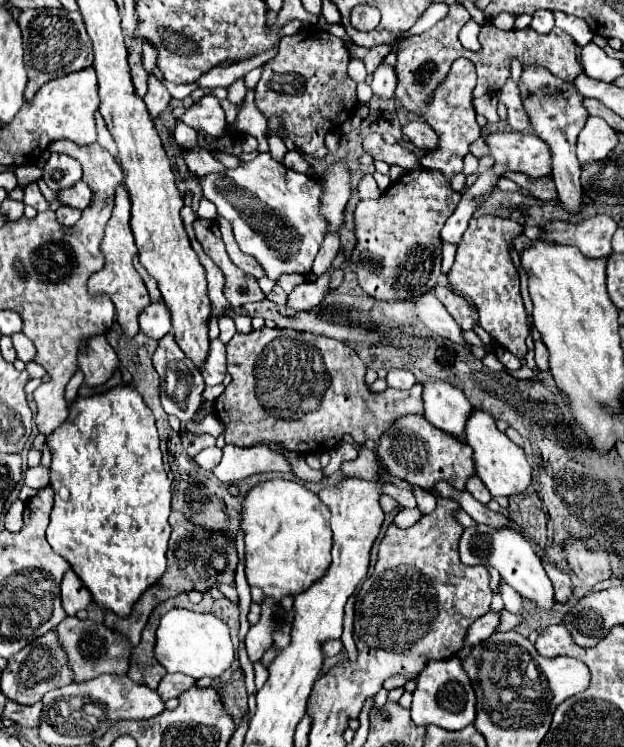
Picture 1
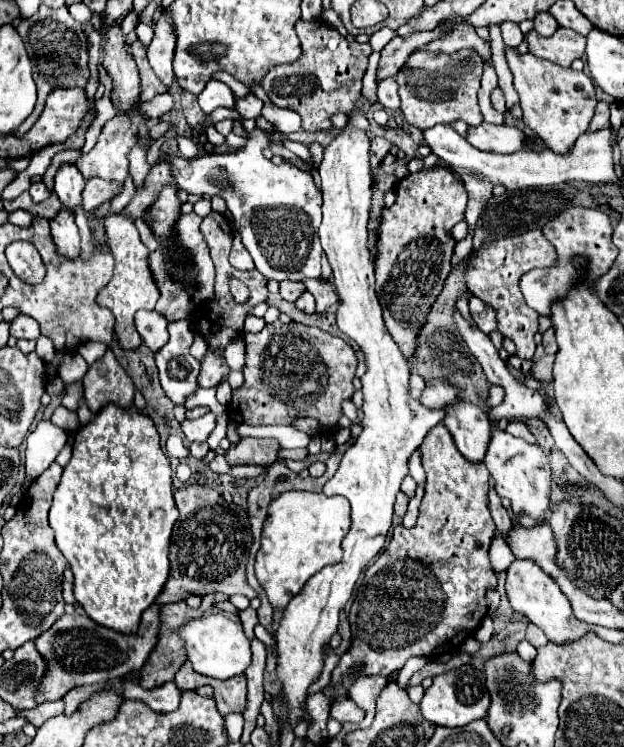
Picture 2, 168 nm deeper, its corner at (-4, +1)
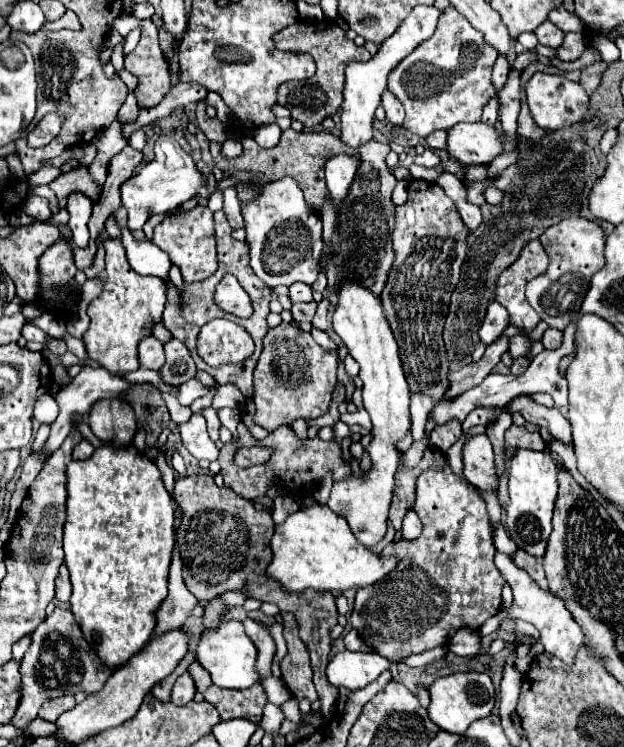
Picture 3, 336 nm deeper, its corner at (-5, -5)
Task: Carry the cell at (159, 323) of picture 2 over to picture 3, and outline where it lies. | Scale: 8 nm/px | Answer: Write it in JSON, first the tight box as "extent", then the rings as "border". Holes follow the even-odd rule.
{"extent":[138,335,164,371],"border":[[[154,335],[144,337],[138,345],[138,361],[140,367],[160,371],[164,365],[164,345]]]}

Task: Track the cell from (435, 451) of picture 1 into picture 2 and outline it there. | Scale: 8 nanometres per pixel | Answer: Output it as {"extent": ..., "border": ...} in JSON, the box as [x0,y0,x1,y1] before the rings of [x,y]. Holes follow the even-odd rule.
{"extent":[323,425,497,701],"border":[[[435,425],[421,443],[421,463],[427,473],[425,495],[421,503],[421,513],[417,525],[405,529],[397,525],[393,529],[393,539],[387,549],[379,555],[379,559],[365,571],[365,577],[357,589],[355,601],[349,611],[349,623],[353,633],[353,643],[349,651],[341,657],[339,665],[331,673],[329,685],[323,689],[325,697],[333,701],[341,701],[349,697],[349,687],[357,681],[357,677],[383,675],[389,677],[393,671],[403,669],[405,661],[411,657],[441,657],[447,653],[455,655],[467,637],[471,637],[481,619],[487,615],[485,591],[487,587],[497,585],[497,575],[489,563],[489,545],[495,535],[495,523],[487,509],[487,491],[489,491],[489,473],[483,463],[465,461],[465,457],[457,451],[451,433],[447,433],[445,425]],[[355,665],[361,669],[353,671]]]}

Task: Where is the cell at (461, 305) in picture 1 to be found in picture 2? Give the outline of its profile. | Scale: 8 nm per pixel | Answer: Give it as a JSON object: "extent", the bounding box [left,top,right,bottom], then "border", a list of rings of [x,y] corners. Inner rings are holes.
{"extent":[469,297,497,335],"border":[[[477,297],[469,299],[469,311],[471,311],[471,319],[475,321],[475,325],[479,329],[483,329],[483,333],[489,335],[491,331],[497,329],[497,325],[495,325],[495,311],[489,305],[485,305],[483,301],[479,301]]]}

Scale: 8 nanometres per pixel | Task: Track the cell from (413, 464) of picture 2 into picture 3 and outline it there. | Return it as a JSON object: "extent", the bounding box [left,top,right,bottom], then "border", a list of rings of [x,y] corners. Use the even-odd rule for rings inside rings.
{"extent":[410,395,434,441],"border":[[[412,395],[410,415],[412,415],[414,441],[418,441],[424,435],[424,427],[426,427],[426,421],[428,421],[428,415],[432,409],[434,409],[434,403],[432,403],[432,399],[428,399],[428,395]]]}

